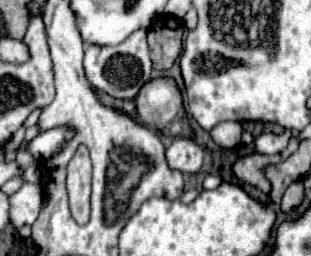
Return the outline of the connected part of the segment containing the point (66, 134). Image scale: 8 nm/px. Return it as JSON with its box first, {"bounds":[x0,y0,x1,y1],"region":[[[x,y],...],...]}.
{"bounds":[27,128,73,162],"region":[[[53,128],[53,130],[47,130],[47,132],[37,134],[35,140],[27,144],[27,148],[29,148],[29,152],[35,156],[35,160],[45,162],[45,160],[49,160],[51,154],[57,152],[59,146],[65,144],[71,136],[73,136],[73,130],[69,130],[69,128]]]}

